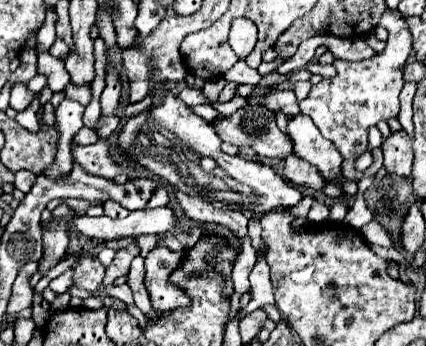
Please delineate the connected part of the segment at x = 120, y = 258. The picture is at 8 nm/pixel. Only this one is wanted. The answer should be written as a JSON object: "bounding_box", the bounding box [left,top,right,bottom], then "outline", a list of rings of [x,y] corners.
{"bounding_box":[105,245,139,285],"outline":[[[131,245],[131,247],[125,247],[125,249],[121,249],[121,251],[117,251],[117,255],[115,255],[115,259],[113,259],[113,263],[105,269],[105,285],[111,285],[117,277],[121,277],[121,275],[127,275],[129,273],[129,265],[131,263],[127,263],[129,261],[129,253],[133,251],[133,257],[137,257],[139,255],[139,249],[135,247],[135,245]]]}

